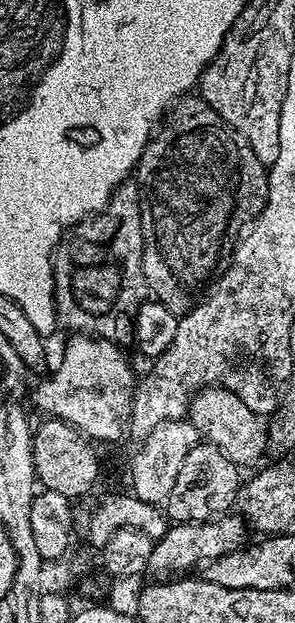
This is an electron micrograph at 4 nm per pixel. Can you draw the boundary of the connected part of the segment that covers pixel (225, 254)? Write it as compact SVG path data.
M185 96L164 115L134 171L142 187L144 272L153 299L176 315L192 309L198 296L213 285L218 271L230 259L240 235L262 212L268 199L268 171L246 136L222 120L203 98Z

